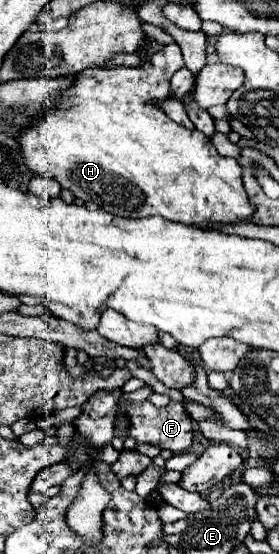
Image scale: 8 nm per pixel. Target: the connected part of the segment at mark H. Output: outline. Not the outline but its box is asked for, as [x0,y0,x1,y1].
[18,43,256,229]

